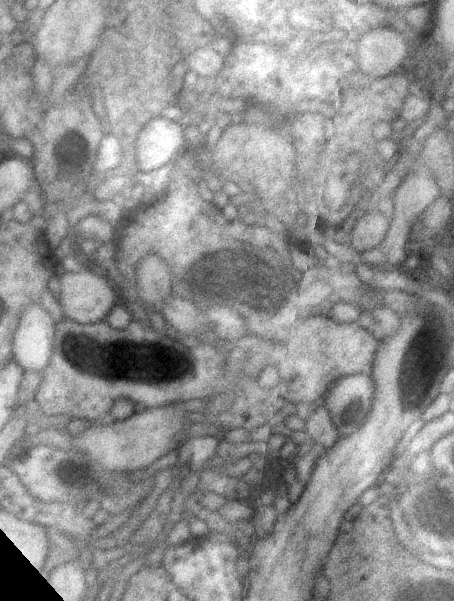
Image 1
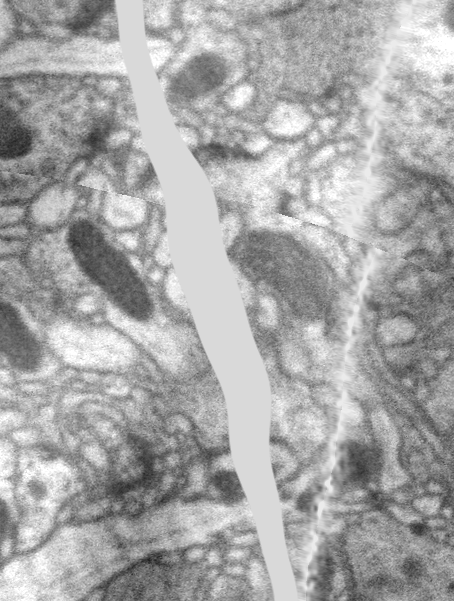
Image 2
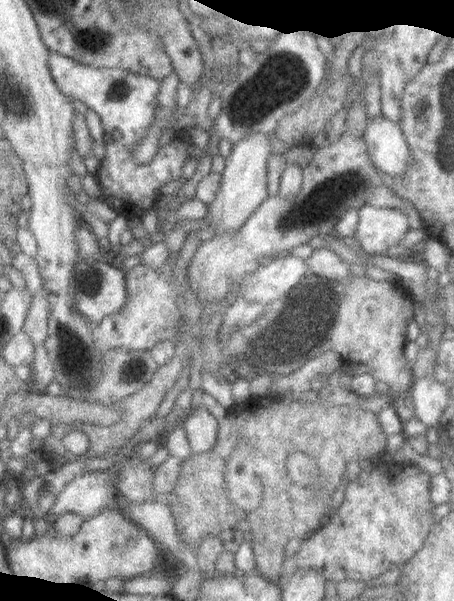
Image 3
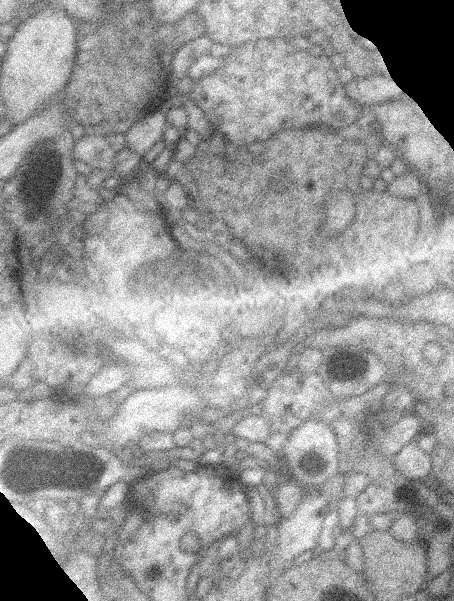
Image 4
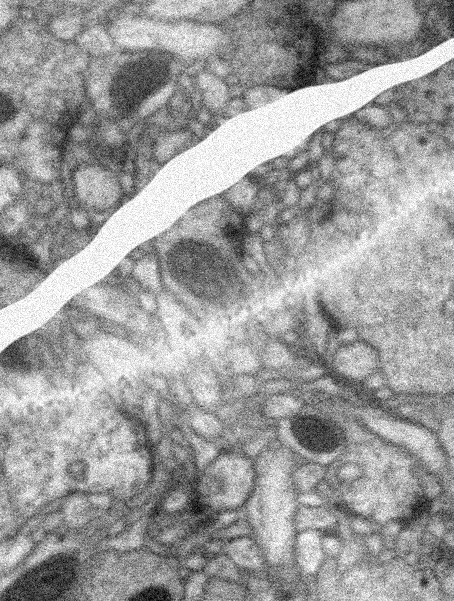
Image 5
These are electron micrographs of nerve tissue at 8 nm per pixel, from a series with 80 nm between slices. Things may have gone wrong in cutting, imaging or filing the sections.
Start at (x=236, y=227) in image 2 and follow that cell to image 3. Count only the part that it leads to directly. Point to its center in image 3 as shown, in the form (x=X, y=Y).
(x=322, y=262)

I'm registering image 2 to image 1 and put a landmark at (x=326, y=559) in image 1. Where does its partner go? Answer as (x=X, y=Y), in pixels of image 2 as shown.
(x=117, y=571)

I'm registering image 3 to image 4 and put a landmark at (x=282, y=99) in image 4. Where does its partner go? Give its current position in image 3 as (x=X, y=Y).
(x=356, y=528)

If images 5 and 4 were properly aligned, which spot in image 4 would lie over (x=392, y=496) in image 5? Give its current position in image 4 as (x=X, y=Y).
(x=451, y=368)

